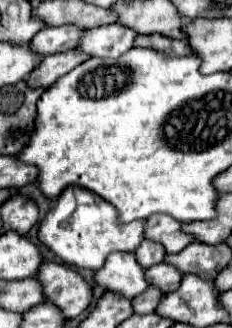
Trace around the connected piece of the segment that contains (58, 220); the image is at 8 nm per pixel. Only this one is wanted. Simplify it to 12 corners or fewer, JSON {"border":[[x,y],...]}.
{"border":[[70,186],[38,239],[62,263],[96,271],[112,251],[136,251],[144,221]]}

